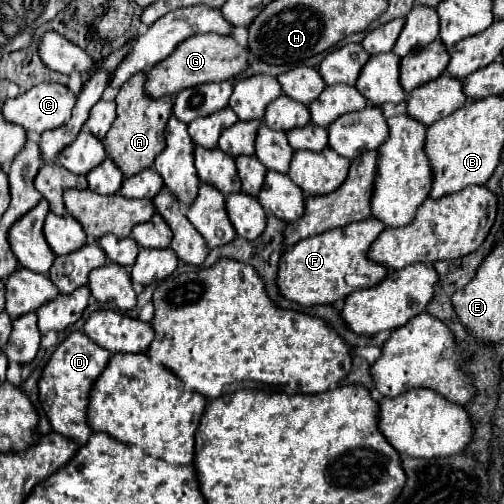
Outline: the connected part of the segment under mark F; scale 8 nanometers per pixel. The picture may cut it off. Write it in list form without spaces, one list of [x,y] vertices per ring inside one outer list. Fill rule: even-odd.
[[[369,217],[361,223],[349,223],[345,227],[337,227],[333,231],[325,231],[319,235],[313,235],[309,239],[301,239],[293,247],[281,255],[279,269],[277,269],[277,289],[279,293],[303,307],[309,305],[327,305],[337,303],[339,299],[345,299],[353,289],[345,283],[348,275],[359,275],[369,279],[370,287],[373,287],[387,275],[387,269],[373,263],[367,257],[367,249],[373,243],[373,239],[383,231],[383,223]]]

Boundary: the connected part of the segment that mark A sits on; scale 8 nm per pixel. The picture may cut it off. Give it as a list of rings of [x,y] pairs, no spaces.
[[[145,73],[133,75],[125,85],[121,85],[117,93],[117,117],[109,129],[109,133],[103,139],[107,155],[113,159],[113,163],[121,169],[123,177],[133,177],[143,169],[153,167],[155,157],[165,149],[165,125],[171,117],[171,99],[149,99],[143,95],[145,85]]]

